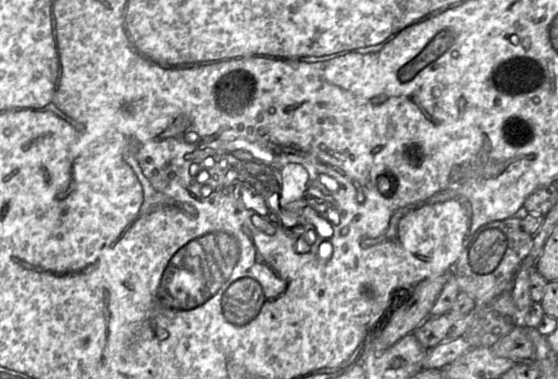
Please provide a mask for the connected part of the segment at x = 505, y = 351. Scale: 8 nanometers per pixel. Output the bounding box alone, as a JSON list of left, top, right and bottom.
[490,325,535,363]

